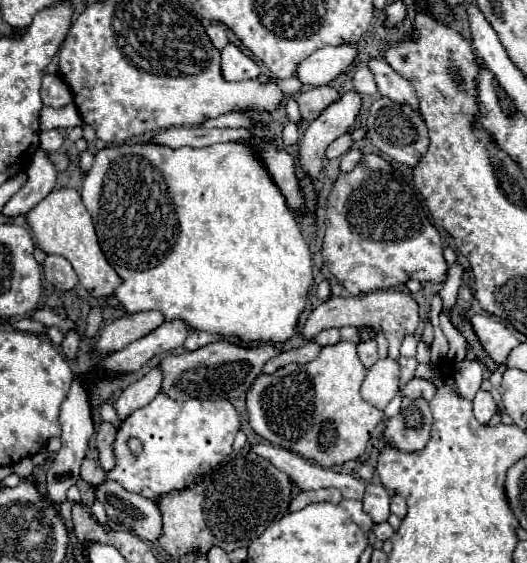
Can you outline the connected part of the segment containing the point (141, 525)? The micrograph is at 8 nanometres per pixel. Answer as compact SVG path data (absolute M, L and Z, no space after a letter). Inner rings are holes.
M105 482L95 488L95 498L105 506L107 516L125 526L143 540L157 540L161 536L161 510L155 500L131 494L117 482Z

